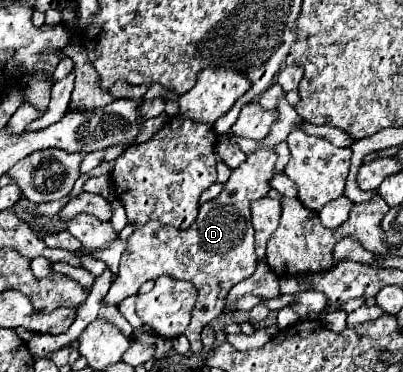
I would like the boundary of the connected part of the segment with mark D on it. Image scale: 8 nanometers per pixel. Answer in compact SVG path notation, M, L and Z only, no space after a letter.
M259 148L257 154L247 154L247 160L231 172L223 192L217 198L201 204L197 220L187 230L163 226L161 222L149 222L137 228L127 238L127 248L119 262L119 274L109 288L109 294L103 298L103 304L117 306L123 298L135 296L143 282L155 280L159 276L193 282L199 290L199 298L185 336L191 342L191 352L201 356L203 344L199 342L199 334L203 326L223 312L223 300L231 286L249 278L257 268L251 226L251 200L267 196L271 188L269 182L275 176L275 162L277 154L273 148Z

